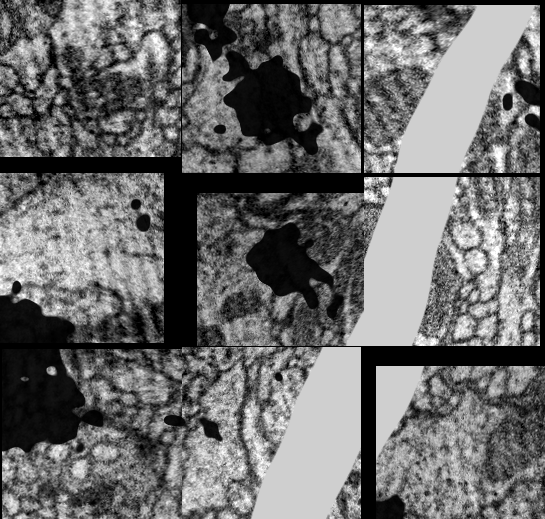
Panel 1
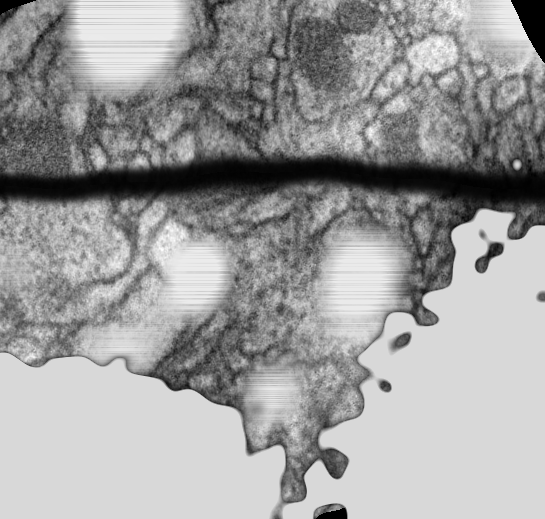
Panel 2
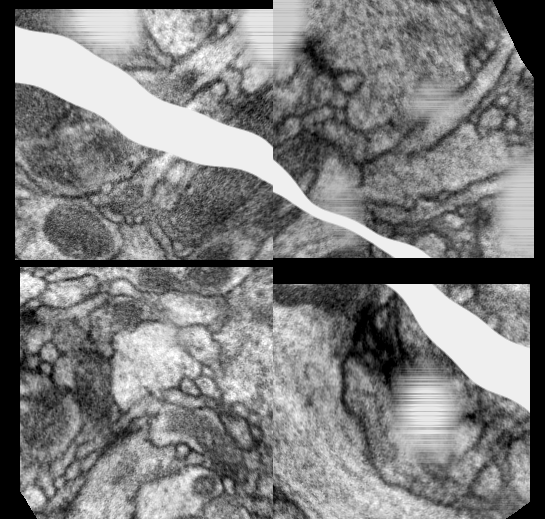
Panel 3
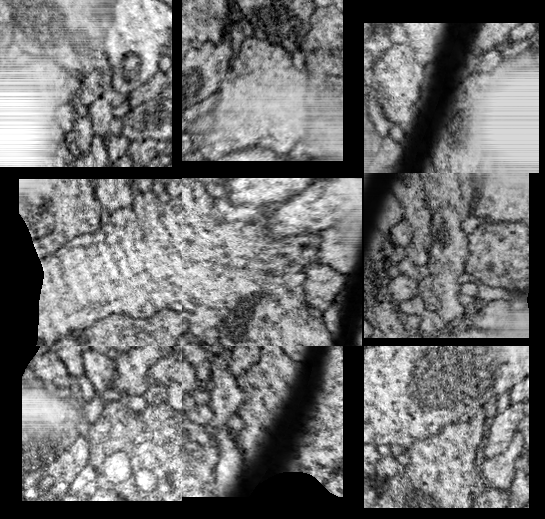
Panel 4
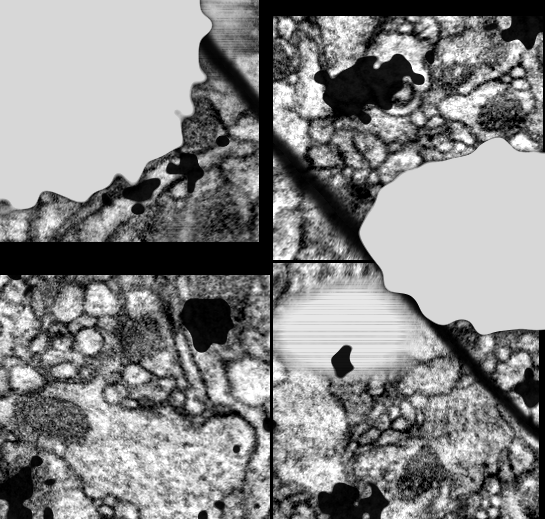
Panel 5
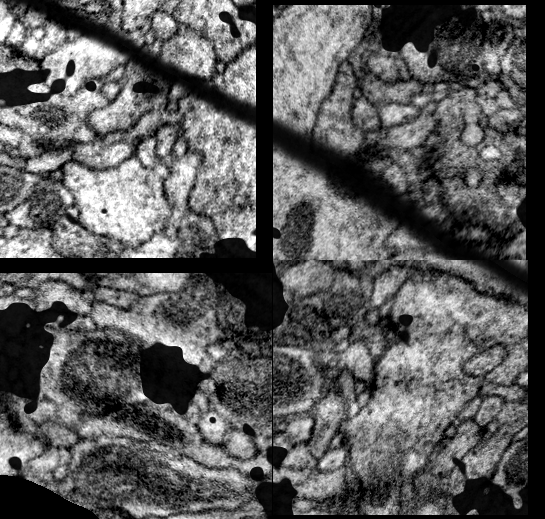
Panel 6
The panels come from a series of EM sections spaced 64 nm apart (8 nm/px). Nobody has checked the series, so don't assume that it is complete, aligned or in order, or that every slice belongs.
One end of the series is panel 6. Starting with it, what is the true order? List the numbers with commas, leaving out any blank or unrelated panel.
6, 1, 3, 4, 2, 5

